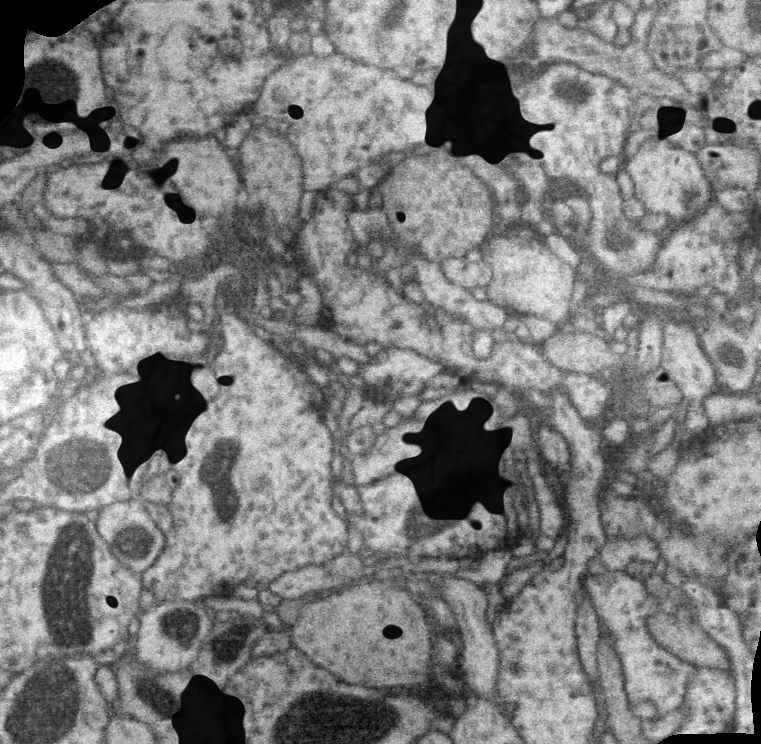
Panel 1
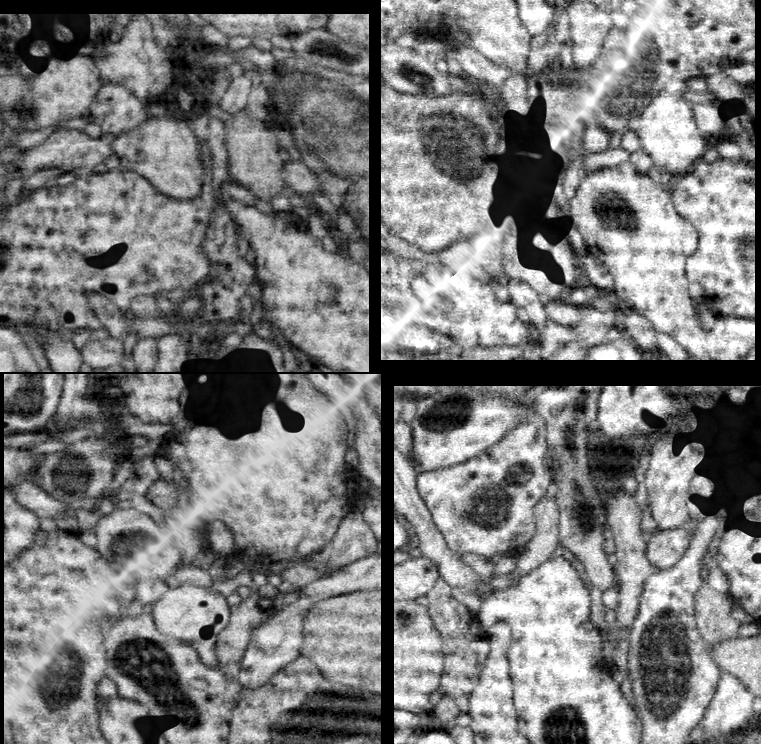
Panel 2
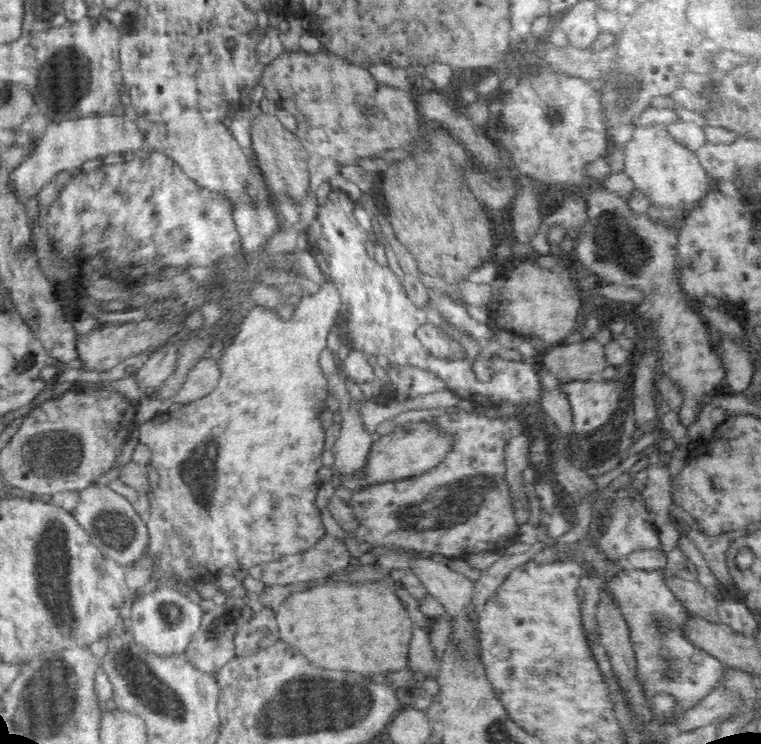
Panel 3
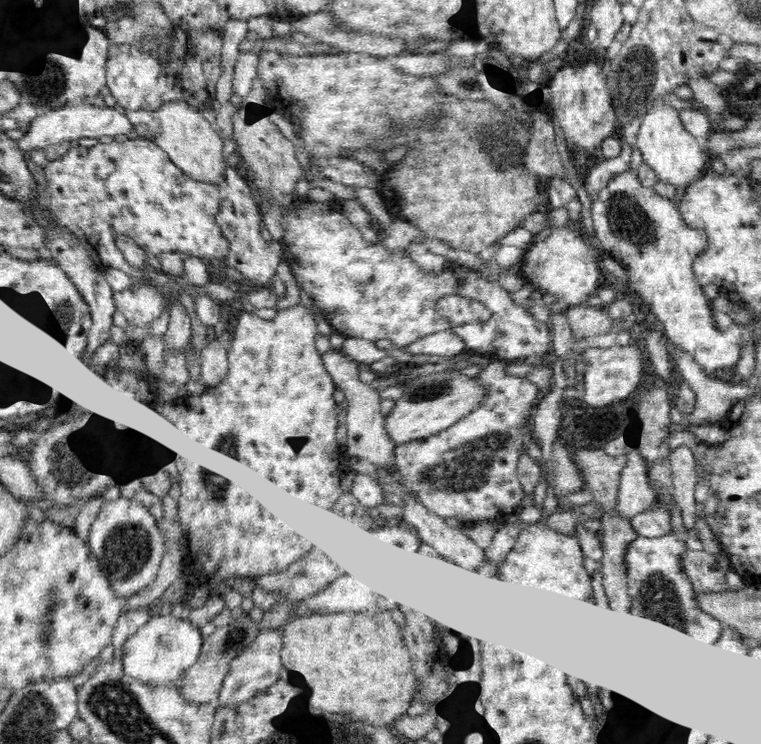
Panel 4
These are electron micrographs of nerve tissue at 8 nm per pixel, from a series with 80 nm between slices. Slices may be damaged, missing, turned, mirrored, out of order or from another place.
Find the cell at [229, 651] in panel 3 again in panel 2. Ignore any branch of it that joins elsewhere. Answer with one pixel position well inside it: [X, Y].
[232, 644]

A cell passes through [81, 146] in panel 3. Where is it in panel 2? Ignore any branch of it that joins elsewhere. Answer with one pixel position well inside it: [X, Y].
[68, 148]

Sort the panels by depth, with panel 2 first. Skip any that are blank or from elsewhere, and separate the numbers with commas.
2, 4, 3, 1

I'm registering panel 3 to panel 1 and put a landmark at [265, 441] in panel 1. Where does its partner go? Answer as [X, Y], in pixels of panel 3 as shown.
[252, 438]

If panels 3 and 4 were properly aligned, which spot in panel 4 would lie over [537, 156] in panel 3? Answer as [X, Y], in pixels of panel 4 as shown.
[570, 134]

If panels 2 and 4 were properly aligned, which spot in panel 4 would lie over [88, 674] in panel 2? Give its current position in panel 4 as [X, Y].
[56, 718]

